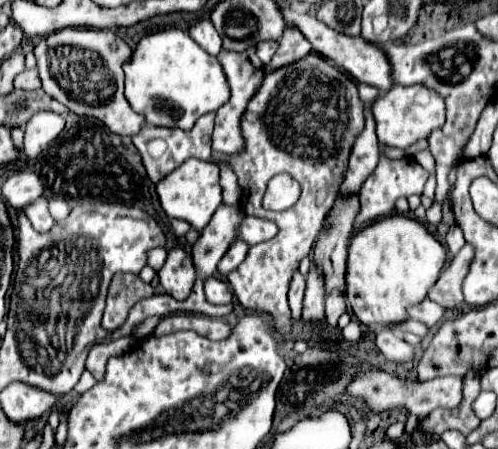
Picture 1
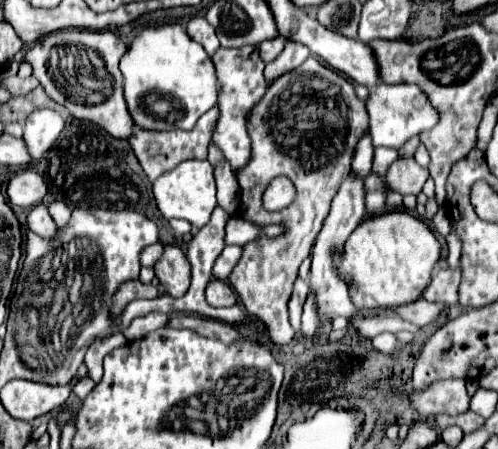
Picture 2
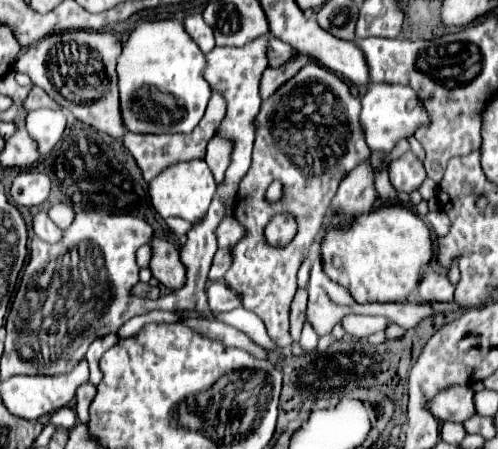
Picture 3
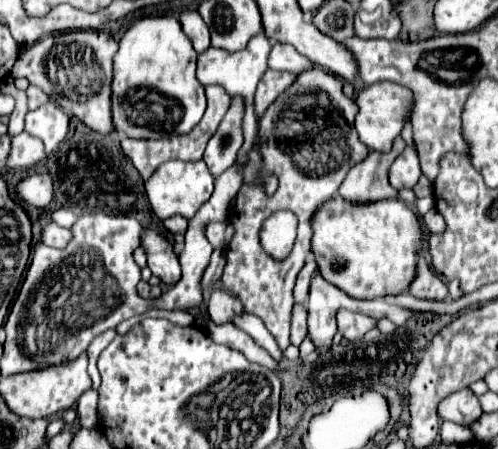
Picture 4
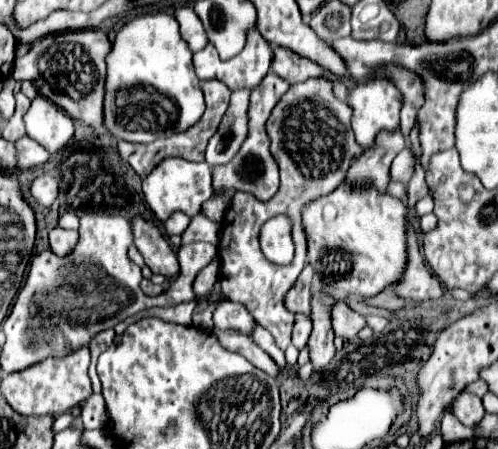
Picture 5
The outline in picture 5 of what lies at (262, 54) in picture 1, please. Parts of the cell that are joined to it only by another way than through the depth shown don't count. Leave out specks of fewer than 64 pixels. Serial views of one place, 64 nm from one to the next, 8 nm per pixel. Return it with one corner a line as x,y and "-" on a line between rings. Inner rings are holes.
274,48
272,70
278,76
284,76
284,80
288,80
290,84
312,76
322,76
322,68
318,64
290,52
290,48

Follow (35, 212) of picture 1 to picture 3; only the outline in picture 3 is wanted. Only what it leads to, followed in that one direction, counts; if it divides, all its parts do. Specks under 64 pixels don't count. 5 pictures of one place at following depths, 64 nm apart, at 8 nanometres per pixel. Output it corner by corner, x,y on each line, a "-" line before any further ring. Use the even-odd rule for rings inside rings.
38,210
34,216
32,216
32,230
38,238
42,238
44,242
58,242
62,238
62,230
48,218
48,214
44,210

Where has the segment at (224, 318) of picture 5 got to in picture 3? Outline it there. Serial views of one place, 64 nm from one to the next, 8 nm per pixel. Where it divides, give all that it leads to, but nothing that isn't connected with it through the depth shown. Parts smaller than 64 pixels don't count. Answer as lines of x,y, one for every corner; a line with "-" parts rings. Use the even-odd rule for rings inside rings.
212,282
206,290
206,296
212,312
228,312
240,306
238,294
232,292
232,288
228,288
224,282

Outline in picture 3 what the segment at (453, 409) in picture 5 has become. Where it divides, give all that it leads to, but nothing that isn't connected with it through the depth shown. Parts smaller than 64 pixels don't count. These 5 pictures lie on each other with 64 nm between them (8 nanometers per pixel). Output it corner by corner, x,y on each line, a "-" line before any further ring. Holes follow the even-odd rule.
450,386
428,400
428,410
434,414
434,418
442,422
464,422
472,414
476,414
472,398
474,390
470,386

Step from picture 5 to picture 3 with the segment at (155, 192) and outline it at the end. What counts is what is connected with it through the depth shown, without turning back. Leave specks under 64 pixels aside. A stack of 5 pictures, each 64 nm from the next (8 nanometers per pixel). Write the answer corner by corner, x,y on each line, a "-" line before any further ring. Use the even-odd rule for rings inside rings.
190,160
190,162
174,164
172,168
166,168
164,172
160,172
160,176
156,176
150,182
148,192
150,192
156,212
162,218
176,216
176,218
188,220
192,224
198,224
208,212
208,206
216,192
216,182
214,182
212,172
204,160

